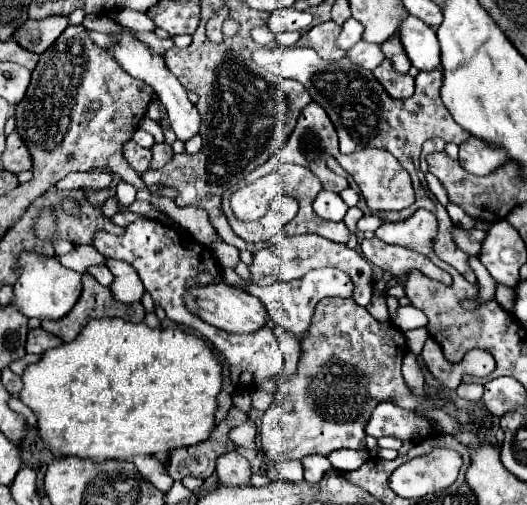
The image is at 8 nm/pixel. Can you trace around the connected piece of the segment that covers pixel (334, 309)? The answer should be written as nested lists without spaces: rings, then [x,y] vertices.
[[[323,298],[315,306],[309,330],[301,336],[301,358],[293,376],[279,376],[279,394],[271,408],[263,416],[263,448],[267,462],[277,460],[301,460],[307,454],[327,456],[341,448],[365,448],[365,422],[369,414],[381,402],[395,402],[401,408],[445,408],[445,402],[429,396],[415,396],[405,384],[401,374],[403,356],[409,352],[405,334],[395,324],[383,324],[375,320],[365,308],[357,306],[353,298]]]

